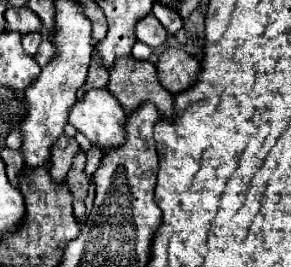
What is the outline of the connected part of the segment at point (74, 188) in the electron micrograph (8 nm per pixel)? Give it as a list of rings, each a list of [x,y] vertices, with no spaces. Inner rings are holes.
[[[78,152],[78,156],[74,158],[74,164],[72,164],[72,170],[66,176],[66,184],[68,184],[70,194],[74,198],[74,204],[72,204],[74,216],[78,222],[82,222],[82,218],[86,216],[84,198],[86,198],[88,184],[90,184],[90,178],[84,174],[84,164],[86,164],[86,156],[84,156],[84,152]]]

